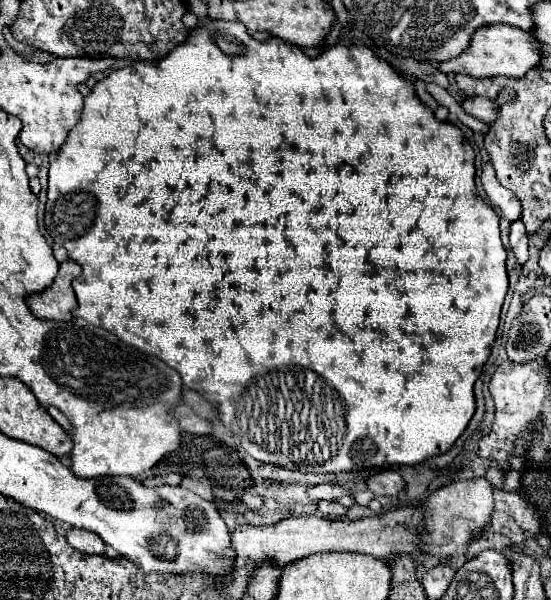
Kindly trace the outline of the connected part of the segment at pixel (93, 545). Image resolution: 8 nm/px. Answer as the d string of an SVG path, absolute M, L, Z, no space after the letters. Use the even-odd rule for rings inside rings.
M71 528L71 530L67 530L65 538L79 552L85 552L85 554L103 554L105 552L105 542L95 532Z

